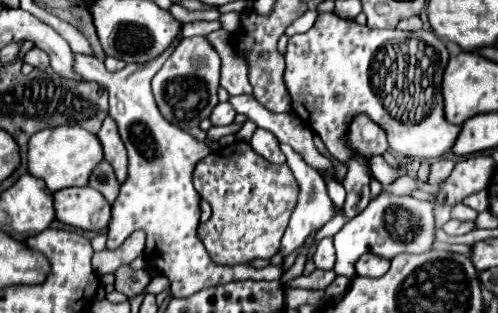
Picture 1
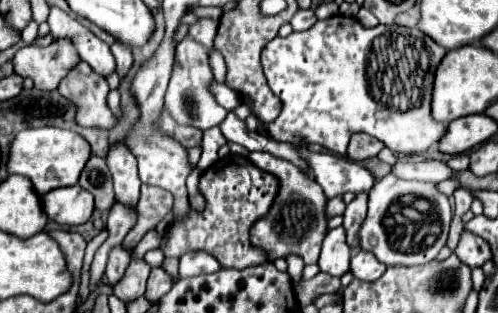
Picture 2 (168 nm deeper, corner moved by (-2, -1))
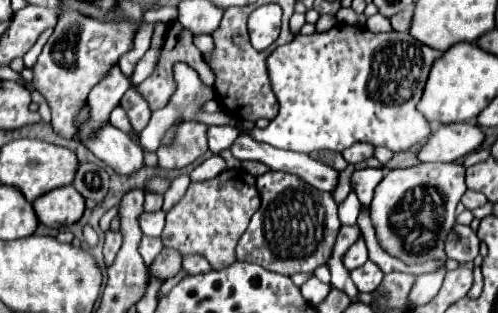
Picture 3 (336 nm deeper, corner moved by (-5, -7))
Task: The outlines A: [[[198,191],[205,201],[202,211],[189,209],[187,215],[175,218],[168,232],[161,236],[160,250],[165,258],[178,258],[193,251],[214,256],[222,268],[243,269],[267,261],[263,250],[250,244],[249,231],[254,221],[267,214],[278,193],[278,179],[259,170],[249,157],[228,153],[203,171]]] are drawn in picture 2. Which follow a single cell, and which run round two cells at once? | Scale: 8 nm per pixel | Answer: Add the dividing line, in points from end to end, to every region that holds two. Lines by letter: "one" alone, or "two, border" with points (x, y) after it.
A: one

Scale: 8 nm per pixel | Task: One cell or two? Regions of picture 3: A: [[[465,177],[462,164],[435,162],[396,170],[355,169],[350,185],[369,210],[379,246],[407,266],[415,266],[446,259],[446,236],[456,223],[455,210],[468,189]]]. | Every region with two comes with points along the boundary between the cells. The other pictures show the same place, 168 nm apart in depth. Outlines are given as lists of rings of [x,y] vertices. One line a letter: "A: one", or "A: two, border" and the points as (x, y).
A: two, border (386, 170), (374, 187), (372, 200), (368, 207)

